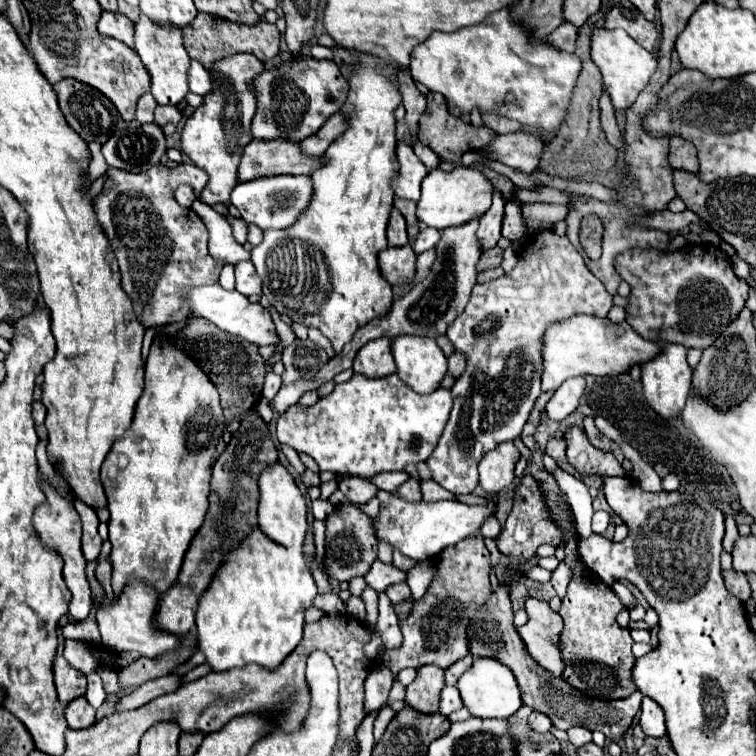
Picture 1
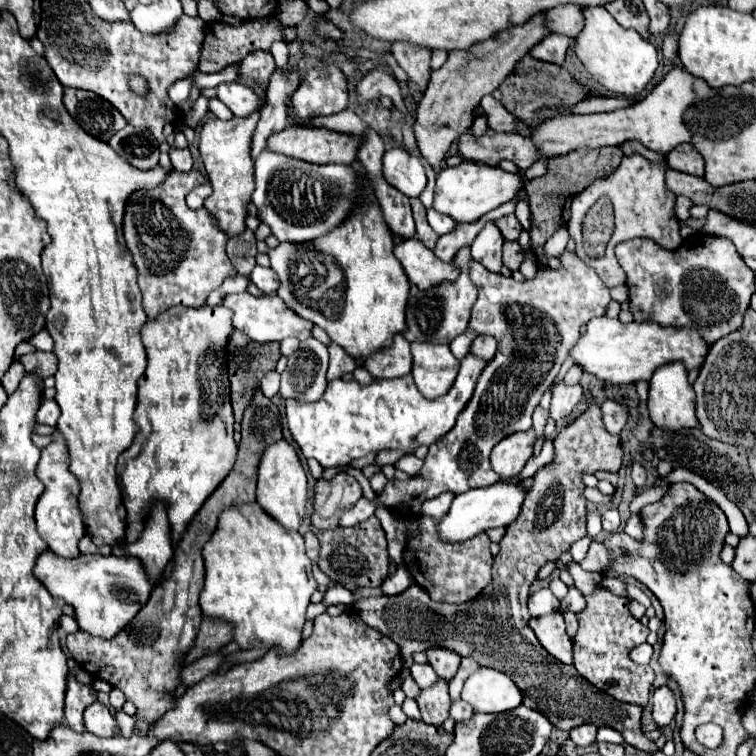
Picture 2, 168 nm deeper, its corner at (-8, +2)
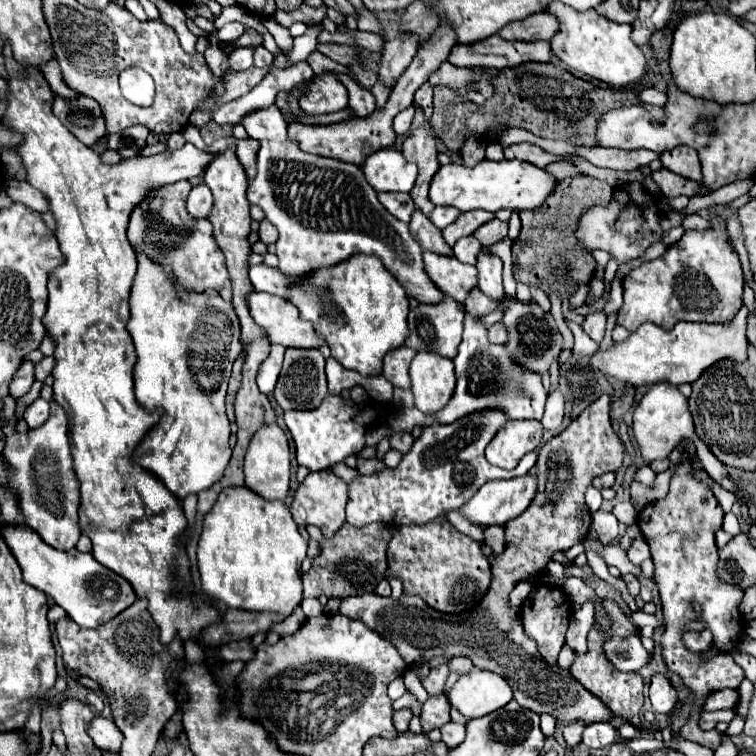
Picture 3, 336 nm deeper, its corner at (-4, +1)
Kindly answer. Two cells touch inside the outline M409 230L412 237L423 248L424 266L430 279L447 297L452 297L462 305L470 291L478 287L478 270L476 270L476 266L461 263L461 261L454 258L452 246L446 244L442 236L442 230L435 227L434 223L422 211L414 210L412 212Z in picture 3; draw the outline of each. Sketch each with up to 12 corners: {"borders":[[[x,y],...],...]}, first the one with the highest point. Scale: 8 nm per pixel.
{"borders":[[[422,211],[412,212],[409,230],[423,250],[453,256],[442,230]],[[425,250],[428,276],[461,305],[478,287],[478,270]]]}

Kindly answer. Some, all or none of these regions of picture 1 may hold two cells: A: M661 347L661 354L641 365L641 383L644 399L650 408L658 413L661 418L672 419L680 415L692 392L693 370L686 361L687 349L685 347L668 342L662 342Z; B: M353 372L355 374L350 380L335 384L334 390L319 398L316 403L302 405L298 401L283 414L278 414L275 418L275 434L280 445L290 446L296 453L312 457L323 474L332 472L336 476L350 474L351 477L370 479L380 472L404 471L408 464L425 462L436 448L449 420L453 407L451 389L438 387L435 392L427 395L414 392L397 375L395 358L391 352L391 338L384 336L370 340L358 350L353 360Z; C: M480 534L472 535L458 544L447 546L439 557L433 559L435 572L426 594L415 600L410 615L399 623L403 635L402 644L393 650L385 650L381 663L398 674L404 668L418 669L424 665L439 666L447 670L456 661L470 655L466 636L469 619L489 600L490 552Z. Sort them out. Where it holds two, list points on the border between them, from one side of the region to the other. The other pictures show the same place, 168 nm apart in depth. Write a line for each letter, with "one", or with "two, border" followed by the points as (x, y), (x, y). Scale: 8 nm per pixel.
A: one
B: two, border (355, 373), (362, 373), (372, 378), (396, 373)
C: one

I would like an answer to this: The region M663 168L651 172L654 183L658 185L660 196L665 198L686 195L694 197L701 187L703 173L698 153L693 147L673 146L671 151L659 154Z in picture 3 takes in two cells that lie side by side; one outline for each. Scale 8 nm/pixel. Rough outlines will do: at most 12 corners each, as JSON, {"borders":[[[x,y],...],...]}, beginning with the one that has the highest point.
{"borders":[[[693,147],[659,154],[666,170],[701,184],[701,162]],[[666,168],[651,172],[660,196],[691,198],[701,187]]]}

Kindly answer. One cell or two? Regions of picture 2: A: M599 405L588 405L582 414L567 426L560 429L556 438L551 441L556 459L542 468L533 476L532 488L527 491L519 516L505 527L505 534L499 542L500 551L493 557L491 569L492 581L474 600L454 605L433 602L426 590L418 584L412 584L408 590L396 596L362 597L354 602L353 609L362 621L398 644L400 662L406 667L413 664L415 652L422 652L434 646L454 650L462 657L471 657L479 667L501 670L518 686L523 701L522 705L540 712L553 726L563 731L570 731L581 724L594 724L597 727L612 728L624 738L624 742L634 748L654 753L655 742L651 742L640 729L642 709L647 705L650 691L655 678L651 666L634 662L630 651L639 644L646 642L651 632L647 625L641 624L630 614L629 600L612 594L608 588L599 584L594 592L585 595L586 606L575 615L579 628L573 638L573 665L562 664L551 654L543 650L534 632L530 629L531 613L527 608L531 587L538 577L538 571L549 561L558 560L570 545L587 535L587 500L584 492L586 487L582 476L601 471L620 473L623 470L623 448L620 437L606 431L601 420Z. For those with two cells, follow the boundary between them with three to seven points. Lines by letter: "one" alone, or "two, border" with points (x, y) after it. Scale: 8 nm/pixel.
A: two, border (573, 664), (584, 677), (602, 691), (621, 701), (637, 703), (642, 707)

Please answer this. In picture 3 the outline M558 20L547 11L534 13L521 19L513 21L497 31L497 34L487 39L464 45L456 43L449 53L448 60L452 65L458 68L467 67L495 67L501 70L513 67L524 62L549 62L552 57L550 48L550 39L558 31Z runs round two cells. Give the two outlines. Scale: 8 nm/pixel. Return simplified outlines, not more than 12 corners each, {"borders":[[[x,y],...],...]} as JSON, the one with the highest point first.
{"borders":[[[547,11],[497,31],[506,41],[550,42],[558,20]],[[496,34],[457,42],[447,61],[458,68],[501,70],[549,62],[547,41],[506,41]]]}

